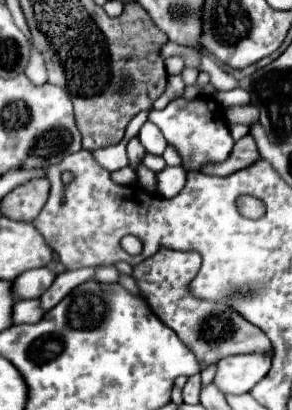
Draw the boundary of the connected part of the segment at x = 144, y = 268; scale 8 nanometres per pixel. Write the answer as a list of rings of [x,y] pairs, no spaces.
[[[159,250],[155,256],[133,266],[133,278],[149,302],[151,310],[177,332],[181,342],[193,350],[201,368],[217,364],[221,358],[235,354],[273,354],[273,346],[263,330],[247,322],[243,316],[235,314],[225,302],[211,302],[195,298],[189,290],[191,280],[199,272],[201,256],[197,252],[177,252],[177,250]]]

